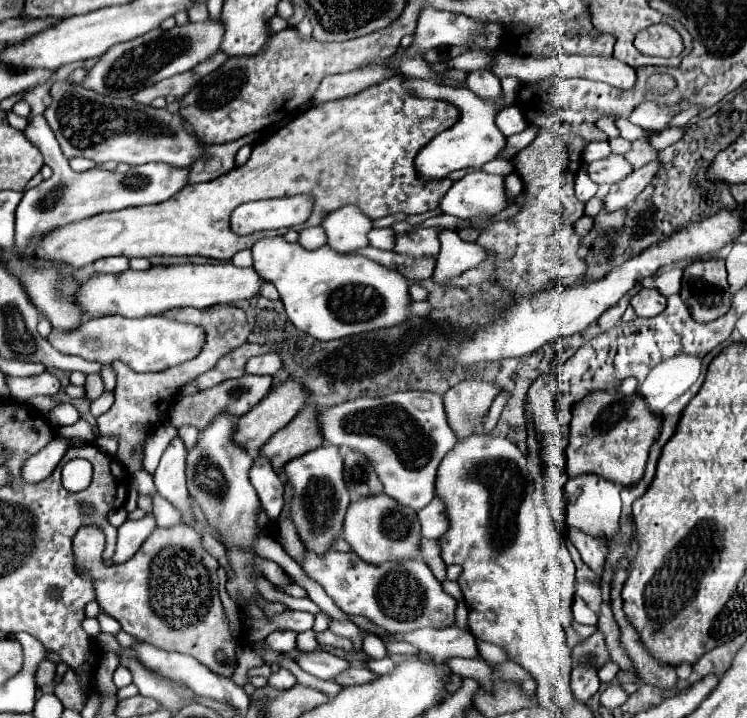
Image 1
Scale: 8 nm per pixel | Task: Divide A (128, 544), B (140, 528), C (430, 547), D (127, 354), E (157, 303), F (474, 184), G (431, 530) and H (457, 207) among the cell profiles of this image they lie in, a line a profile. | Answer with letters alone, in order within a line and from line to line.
A B
C
D
E
F H
G

